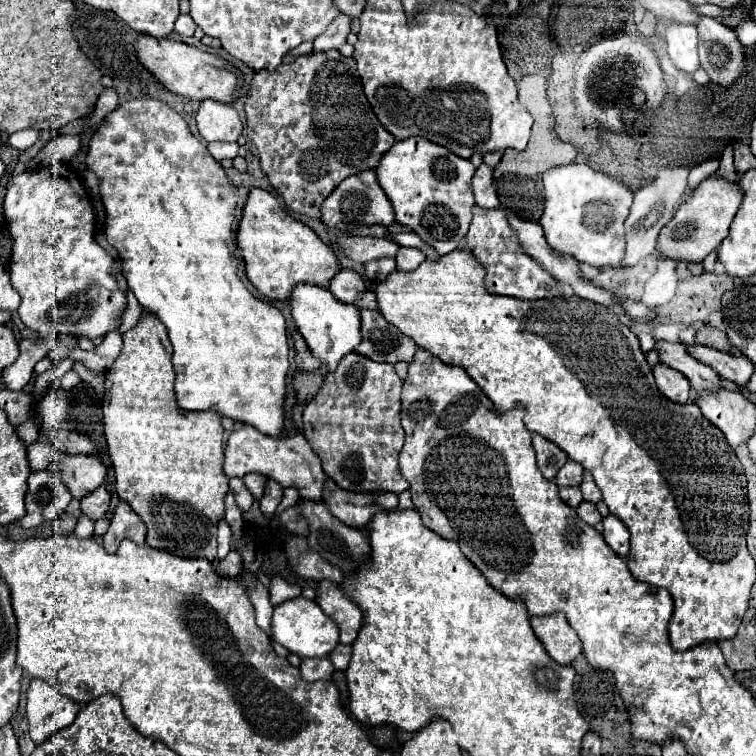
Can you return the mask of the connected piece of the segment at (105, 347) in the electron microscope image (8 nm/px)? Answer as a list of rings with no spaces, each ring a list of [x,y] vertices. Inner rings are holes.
[[[113,330],[105,336],[103,344],[99,344],[95,350],[85,352],[81,348],[75,348],[75,350],[71,350],[69,358],[75,360],[75,362],[85,364],[93,372],[107,372],[113,366],[113,362],[117,360],[117,356],[121,352],[121,346],[123,346],[121,334],[119,334],[119,330]]]

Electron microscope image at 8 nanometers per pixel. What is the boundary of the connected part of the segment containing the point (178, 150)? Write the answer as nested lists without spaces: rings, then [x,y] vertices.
[[[135,98],[127,100],[127,104],[119,106],[117,110],[109,112],[105,120],[97,126],[97,132],[93,134],[89,142],[89,154],[87,154],[87,168],[93,170],[101,180],[101,202],[105,206],[105,236],[111,246],[117,248],[119,258],[123,260],[123,274],[127,278],[129,288],[133,290],[139,304],[153,312],[167,328],[167,334],[173,344],[173,366],[177,372],[175,382],[175,394],[177,394],[177,406],[189,412],[217,412],[225,418],[231,418],[235,422],[243,422],[247,426],[257,428],[259,432],[267,436],[281,438],[283,436],[283,416],[285,416],[285,394],[287,394],[287,370],[289,370],[289,344],[285,334],[285,318],[277,308],[271,308],[267,302],[257,300],[241,282],[237,276],[237,244],[233,236],[233,220],[235,220],[235,208],[237,208],[237,188],[227,178],[225,170],[207,154],[207,146],[199,142],[187,128],[187,122],[165,102],[153,100],[153,98]]]

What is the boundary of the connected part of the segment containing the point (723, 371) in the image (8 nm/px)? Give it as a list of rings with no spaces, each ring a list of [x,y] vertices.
[[[695,344],[689,346],[687,352],[691,352],[693,358],[697,358],[699,362],[717,370],[725,380],[731,380],[739,386],[745,386],[755,372],[755,366],[743,354],[735,356],[735,354],[719,352],[709,346],[695,346]]]

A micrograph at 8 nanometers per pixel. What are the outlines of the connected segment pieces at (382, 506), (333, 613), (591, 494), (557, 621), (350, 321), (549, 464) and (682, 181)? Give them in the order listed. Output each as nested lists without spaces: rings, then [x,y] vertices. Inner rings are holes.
[[[327,480],[323,490],[323,502],[335,518],[351,528],[367,528],[377,512],[389,512],[397,508],[397,494],[391,492],[345,492],[335,482]]]
[[[331,580],[319,582],[315,600],[327,616],[335,618],[341,632],[341,642],[353,644],[363,626],[363,612],[359,610],[359,606]]]
[[[587,470],[583,472],[583,480],[581,480],[581,490],[583,490],[583,498],[585,498],[585,500],[589,500],[589,502],[597,504],[597,502],[601,500],[601,492],[597,490],[597,484],[593,482],[593,478],[591,478],[591,474],[589,474]]]
[[[555,612],[547,616],[533,616],[531,626],[555,662],[571,664],[581,654],[581,640],[565,620],[565,614]]]
[[[299,284],[289,296],[291,314],[297,324],[297,330],[303,334],[309,350],[319,358],[329,370],[335,370],[339,360],[353,352],[359,344],[359,310],[353,304],[335,302],[327,288],[319,288],[313,284]]]
[[[533,434],[533,448],[535,448],[535,454],[537,454],[539,472],[547,480],[553,480],[557,470],[567,462],[567,454],[559,446],[555,446],[553,442],[545,440],[539,434]]]
[[[675,166],[675,168],[663,168],[657,172],[657,176],[645,184],[641,190],[635,192],[635,202],[631,206],[631,214],[627,218],[627,252],[623,266],[635,266],[639,260],[649,256],[655,250],[657,236],[661,228],[671,220],[675,214],[675,208],[679,206],[681,198],[685,196],[687,190],[687,176],[689,176],[689,166]]]

